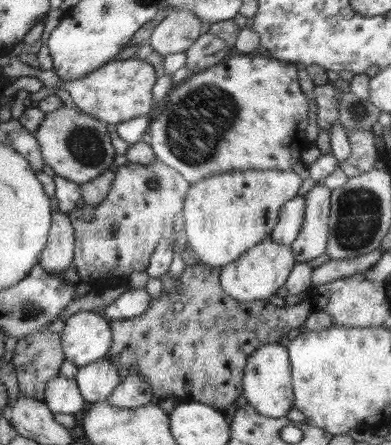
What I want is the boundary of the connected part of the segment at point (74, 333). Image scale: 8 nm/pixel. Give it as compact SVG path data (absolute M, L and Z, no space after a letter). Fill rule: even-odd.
M94 311L71 315L60 334L65 359L78 367L103 358L113 340L110 322Z

